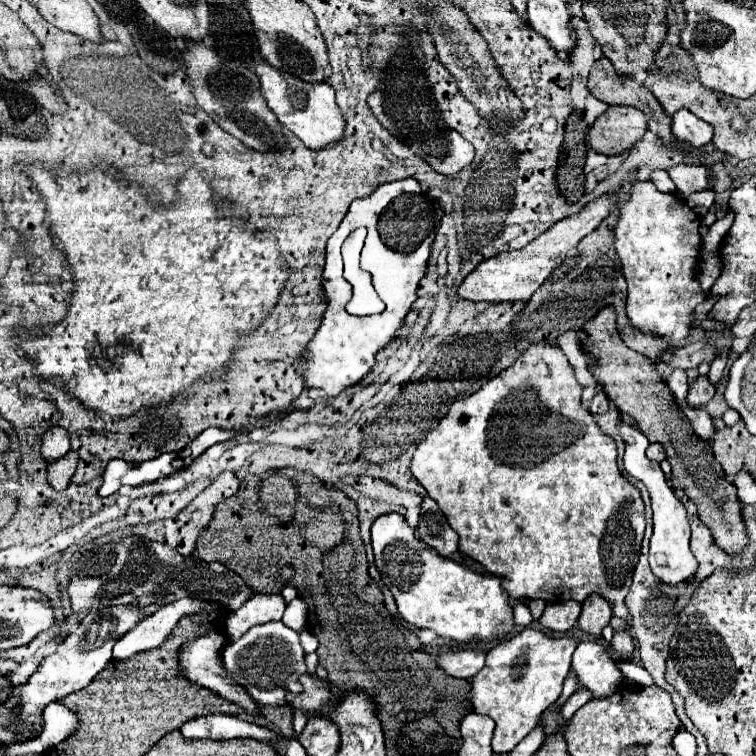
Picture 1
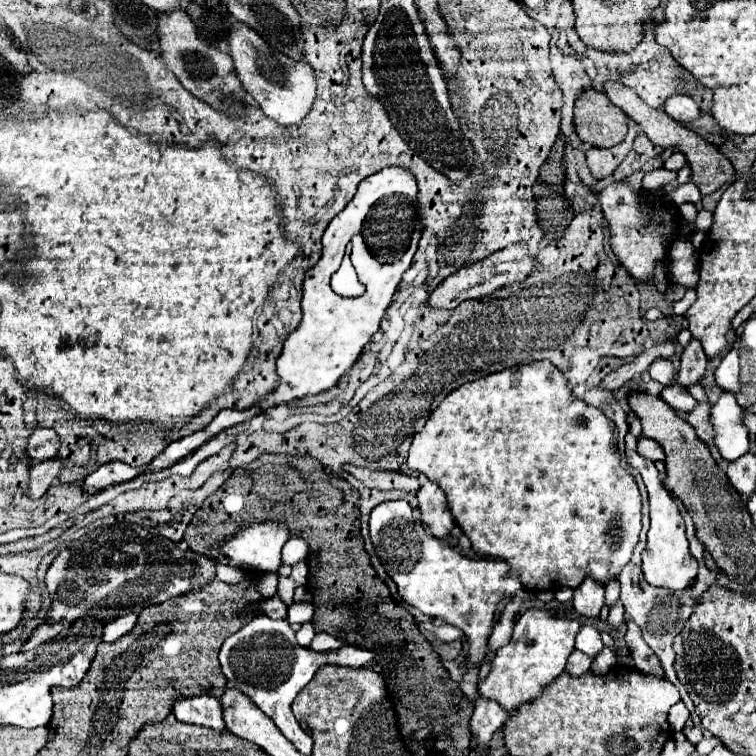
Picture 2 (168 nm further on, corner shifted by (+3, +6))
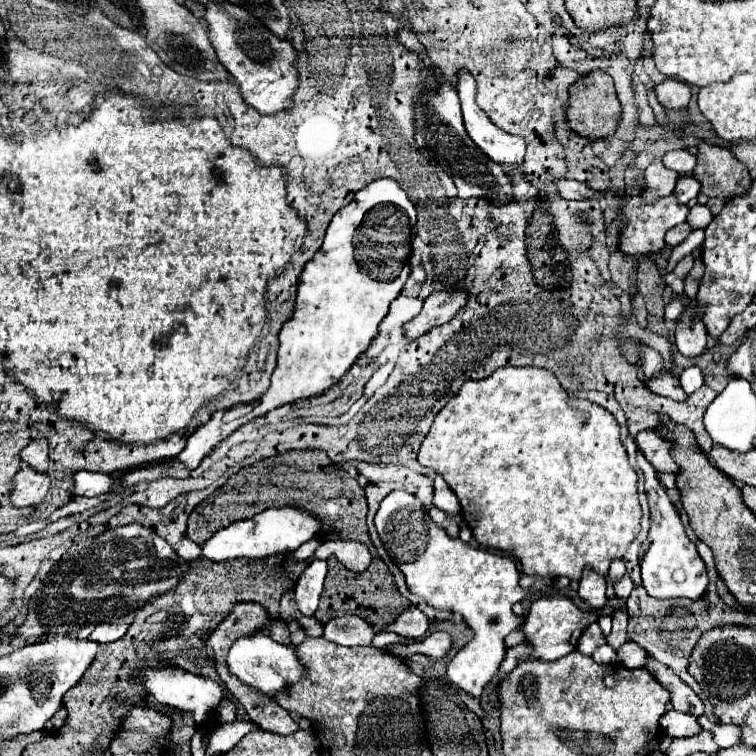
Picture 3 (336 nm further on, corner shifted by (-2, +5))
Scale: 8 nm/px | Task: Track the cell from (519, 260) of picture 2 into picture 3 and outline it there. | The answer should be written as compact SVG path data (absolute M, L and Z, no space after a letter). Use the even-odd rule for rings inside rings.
M461 291L431 293L423 303L421 313L403 325L403 335L411 341L421 337L431 327L447 323L461 307L465 307L465 303L467 303L467 295Z

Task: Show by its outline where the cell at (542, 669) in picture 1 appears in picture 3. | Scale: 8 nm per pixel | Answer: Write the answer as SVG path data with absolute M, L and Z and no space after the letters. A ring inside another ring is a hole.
M551 593L551 595L541 595L539 599L533 601L527 621L523 625L523 633L527 635L527 643L533 647L533 655L529 659L543 659L543 661L555 661L561 659L563 655L569 655L571 651L577 649L577 641L585 627L597 621L597 613L587 613L581 607L577 607L569 597Z

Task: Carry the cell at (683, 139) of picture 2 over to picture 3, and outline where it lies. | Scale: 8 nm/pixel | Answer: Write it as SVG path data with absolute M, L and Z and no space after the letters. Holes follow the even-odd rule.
M701 143L697 153L697 177L707 197L721 197L725 201L745 195L751 185L747 167L735 159L729 149Z

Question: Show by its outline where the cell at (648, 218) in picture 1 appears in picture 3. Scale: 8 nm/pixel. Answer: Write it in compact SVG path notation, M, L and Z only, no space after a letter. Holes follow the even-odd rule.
M555 177L553 183L557 185L557 193L563 199L575 199L575 201L589 201L589 199L599 199L597 191L591 191L589 187L585 187L583 183L569 179L569 177Z

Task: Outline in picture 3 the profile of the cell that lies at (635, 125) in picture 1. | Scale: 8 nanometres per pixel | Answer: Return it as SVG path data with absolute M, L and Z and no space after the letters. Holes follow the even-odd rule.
M591 71L585 77L577 79L569 87L565 121L567 121L567 125L575 133L579 133L583 137L591 137L591 139L609 137L609 135L615 133L615 127L617 127L619 119L621 119L621 105L619 105L619 99L615 95L613 79L607 73L603 73L603 71Z

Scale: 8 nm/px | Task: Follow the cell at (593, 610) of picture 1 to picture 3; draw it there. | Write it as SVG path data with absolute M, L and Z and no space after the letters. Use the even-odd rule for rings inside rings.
M589 565L583 569L583 577L579 579L579 595L583 601L587 601L591 607L603 607L607 597L605 597L605 577L595 573Z

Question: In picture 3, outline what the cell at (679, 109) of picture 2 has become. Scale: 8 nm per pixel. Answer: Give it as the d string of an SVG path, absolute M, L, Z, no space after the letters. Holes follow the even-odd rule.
M665 79L663 83L659 83L655 87L655 95L657 95L657 101L663 105L663 107L669 107L669 109L685 109L689 99L691 99L691 93L689 93L689 87L683 83L683 81L675 81L675 79Z

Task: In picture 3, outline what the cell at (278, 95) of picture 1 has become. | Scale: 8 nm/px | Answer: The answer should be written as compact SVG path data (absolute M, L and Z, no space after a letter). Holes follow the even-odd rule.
M209 1L205 5L207 35L221 61L221 65L237 81L245 103L263 115L275 115L291 105L293 91L297 89L295 49L287 39L273 35L249 11L229 1Z

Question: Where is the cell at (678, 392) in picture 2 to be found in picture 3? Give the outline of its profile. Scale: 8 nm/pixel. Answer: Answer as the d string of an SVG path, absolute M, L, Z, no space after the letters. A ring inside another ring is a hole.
M663 371L661 375L655 375L651 377L647 383L645 383L655 395L661 395L661 397L669 397L669 399L675 399L675 401L681 401L681 399L687 399L685 391L681 389L679 385L679 379L667 371Z

